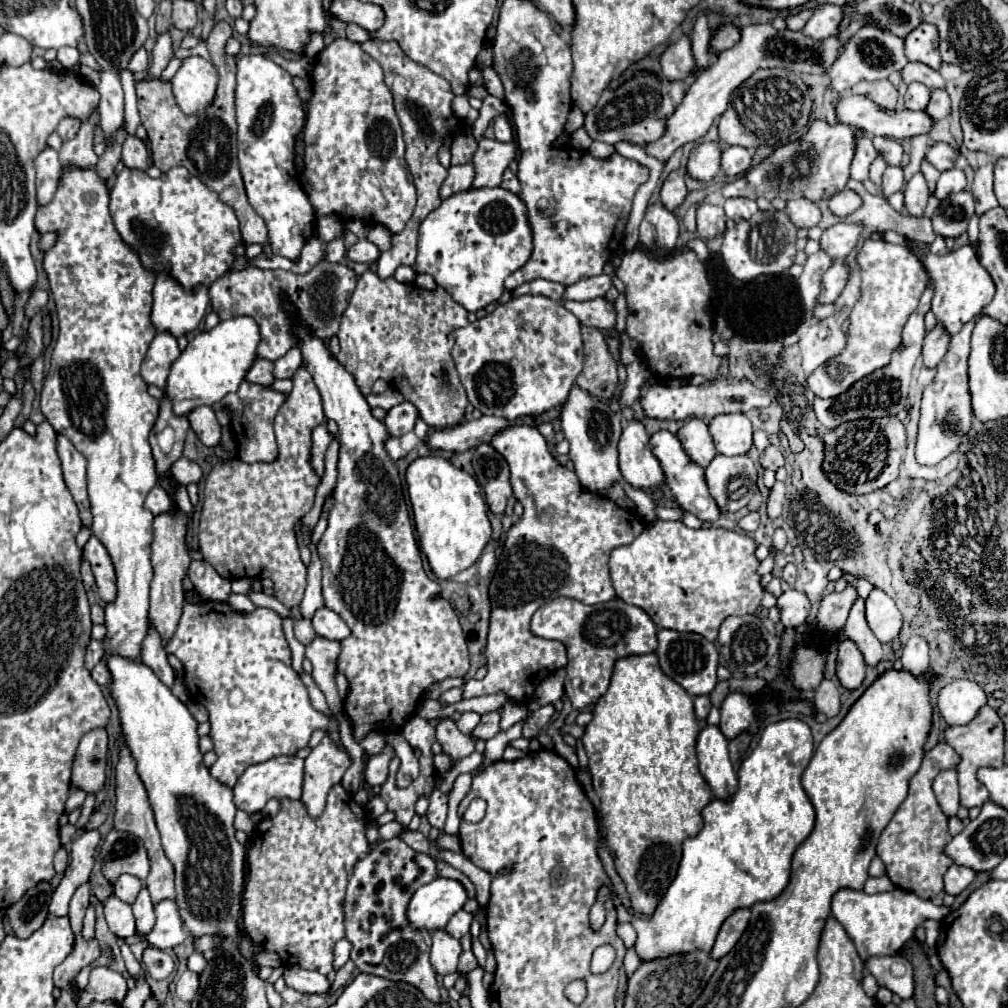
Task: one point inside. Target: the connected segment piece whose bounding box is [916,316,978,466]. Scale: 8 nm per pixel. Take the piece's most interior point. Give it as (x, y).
(946, 409)

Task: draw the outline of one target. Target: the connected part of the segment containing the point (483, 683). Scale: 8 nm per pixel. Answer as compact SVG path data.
M514 426L506 428L506 432L500 432L492 446L506 458L510 466L510 484L514 488L514 496L522 502L524 514L518 524L514 524L504 542L504 552L500 558L500 564L494 572L494 578L490 582L490 630L488 630L488 644L486 644L486 666L488 674L482 680L468 680L464 684L462 698L474 698L484 694L506 694L508 700L516 702L530 702L534 698L536 688L540 686L544 676L550 676L558 668L566 666L566 646L562 642L536 638L530 630L530 618L532 614L546 604L550 598L556 596L568 596L574 600L580 600L582 604L598 604L608 602L616 594L610 594L610 550L618 546L630 544L644 528L642 518L636 518L632 512L620 508L608 498L596 498L582 490L578 484L578 478L572 470L562 466L552 452L548 450L546 438L536 428L526 426Z

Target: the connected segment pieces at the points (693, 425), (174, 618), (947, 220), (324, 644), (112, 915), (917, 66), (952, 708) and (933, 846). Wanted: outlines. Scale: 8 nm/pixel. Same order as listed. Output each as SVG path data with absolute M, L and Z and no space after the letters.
M688 420L678 432L678 440L682 442L686 454L702 468L706 468L716 456L708 424L704 424L702 420Z
M170 512L166 514L158 514L154 518L154 542L152 542L152 568L154 568L154 578L150 584L150 624L154 626L154 630L160 634L162 638L162 646L166 646L166 642L172 638L178 620L182 616L182 608L184 608L184 578L188 576L188 568L192 558L186 552L184 546L184 534L186 534L186 516L184 512L176 512L174 516L170 516Z
M958 192L944 198L932 216L934 232L942 238L958 238L966 232L968 220L974 214L974 198L970 192Z
M316 636L306 646L306 658L314 666L312 678L318 684L318 688L324 692L328 706L334 714L342 712L342 708L338 708L338 690L336 690L336 682L334 682L338 652L340 652L340 644L336 640L326 640L322 636Z
M110 896L106 902L104 918L116 936L130 938L136 934L136 918L132 914L132 906L128 902L122 902L118 896Z
M908 62L902 70L902 80L904 84L912 84L912 82L922 82L926 84L930 90L936 90L936 88L944 88L944 78L940 76L940 72L932 70L930 66L926 64L920 64L920 62Z
M954 680L942 688L938 696L940 714L950 726L970 724L978 716L980 708L986 706L986 702L986 694L972 680Z
M940 742L930 752L926 752L920 770L910 780L906 800L898 806L896 814L884 828L880 842L876 846L876 854L882 858L886 866L886 876L892 880L892 884L900 890L914 892L920 898L936 898L944 890L944 872L954 864L954 860L948 854L944 854L944 848L952 840L952 836L948 832L948 816L942 812L934 796L932 782L940 772L956 768L958 764L958 752L946 742Z

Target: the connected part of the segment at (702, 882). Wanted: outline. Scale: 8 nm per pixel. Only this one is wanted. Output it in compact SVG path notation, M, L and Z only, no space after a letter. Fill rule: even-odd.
M786 718L776 724L768 724L758 740L758 746L738 770L736 794L728 800L712 800L704 806L704 828L696 838L684 840L684 860L680 862L678 874L666 890L666 896L662 898L662 904L658 904L654 916L639 919L627 914L629 911L624 906L616 907L618 922L632 922L638 932L636 952L642 960L652 960L654 956L670 956L670 952L692 952L694 948L710 952L720 924L732 914L732 910L750 908L756 902L772 900L782 892L782 888L786 888L790 880L792 856L814 828L814 806L810 804L810 798L806 796L800 782L812 752L814 742L806 722Z

